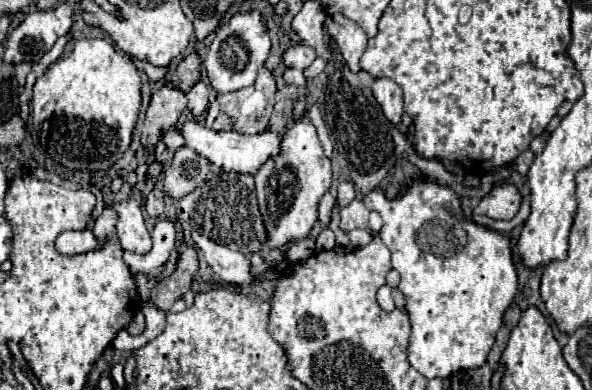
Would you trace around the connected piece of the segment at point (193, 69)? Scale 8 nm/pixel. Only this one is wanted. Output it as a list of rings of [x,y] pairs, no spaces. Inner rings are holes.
[[[190,53],[178,63],[176,75],[174,75],[176,81],[172,81],[172,85],[182,91],[188,91],[188,89],[192,89],[192,85],[196,81],[200,81],[200,71],[202,71],[202,61],[200,61],[198,53]]]

